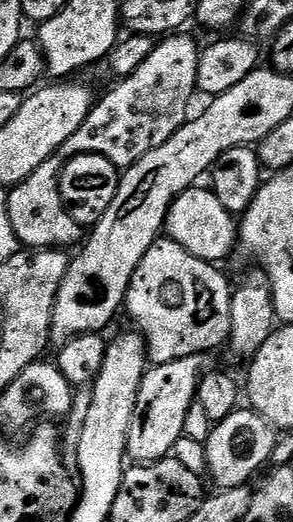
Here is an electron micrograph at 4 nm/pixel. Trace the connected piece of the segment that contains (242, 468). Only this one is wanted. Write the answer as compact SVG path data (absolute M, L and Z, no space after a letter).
M240 407L231 414L230 418L220 421L212 428L209 439L205 442L207 446L207 472L210 480L215 480L219 484L220 490L236 489L250 482L250 477L262 467L266 461L270 462L275 455L275 443L277 440L277 430L275 426L268 423L261 414L255 412L250 407Z

